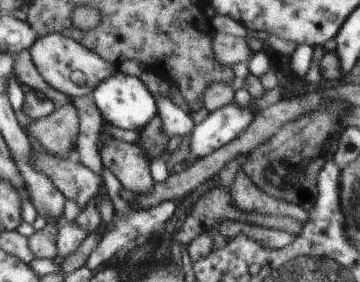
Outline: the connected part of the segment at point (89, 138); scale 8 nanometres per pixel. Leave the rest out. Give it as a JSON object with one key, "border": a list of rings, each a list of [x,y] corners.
{"border":[[[90,96],[72,98],[70,101],[76,108],[79,123],[79,130],[74,139],[73,156],[86,169],[90,169],[90,171],[97,173],[101,177],[100,170],[102,165],[99,151],[97,150],[97,142],[99,141],[101,121],[103,119]]]}

